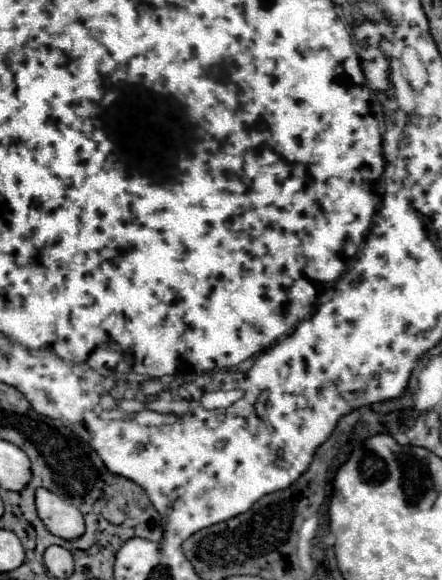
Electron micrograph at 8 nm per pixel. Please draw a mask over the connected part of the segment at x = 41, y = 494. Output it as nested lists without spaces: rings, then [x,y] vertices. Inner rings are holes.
[[[36,489],[36,511],[52,535],[76,539],[84,533],[82,513],[48,489]]]

